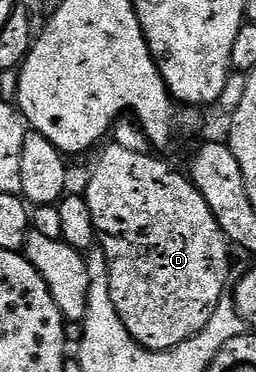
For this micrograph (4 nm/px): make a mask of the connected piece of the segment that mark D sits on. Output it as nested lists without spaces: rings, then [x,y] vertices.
[[[112,144],[109,148],[104,148],[96,156],[96,161],[92,164],[92,173],[88,176],[88,185],[82,189],[82,195],[90,208],[90,218],[94,222],[98,248],[104,251],[104,256],[112,260],[106,269],[108,278],[108,293],[114,302],[114,310],[118,318],[126,326],[126,330],[144,348],[151,352],[165,352],[171,348],[176,348],[182,342],[189,340],[194,334],[198,334],[206,325],[212,313],[216,311],[218,305],[222,303],[220,296],[224,292],[224,279],[228,276],[228,248],[229,241],[224,239],[224,232],[218,226],[210,206],[206,206],[206,198],[192,185],[191,179],[180,172],[175,172],[164,160],[159,160],[151,151],[135,152],[132,148],[123,148],[120,144]]]

